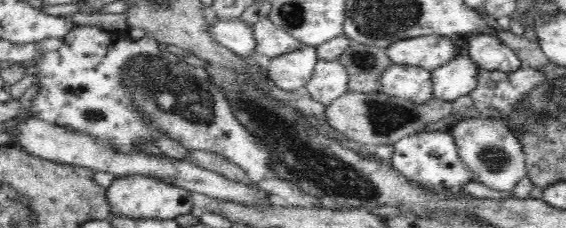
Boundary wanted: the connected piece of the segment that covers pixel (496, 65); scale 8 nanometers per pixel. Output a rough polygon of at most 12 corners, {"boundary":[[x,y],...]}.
{"boundary":[[471,34],[469,58],[487,71],[522,68],[497,36]]}

